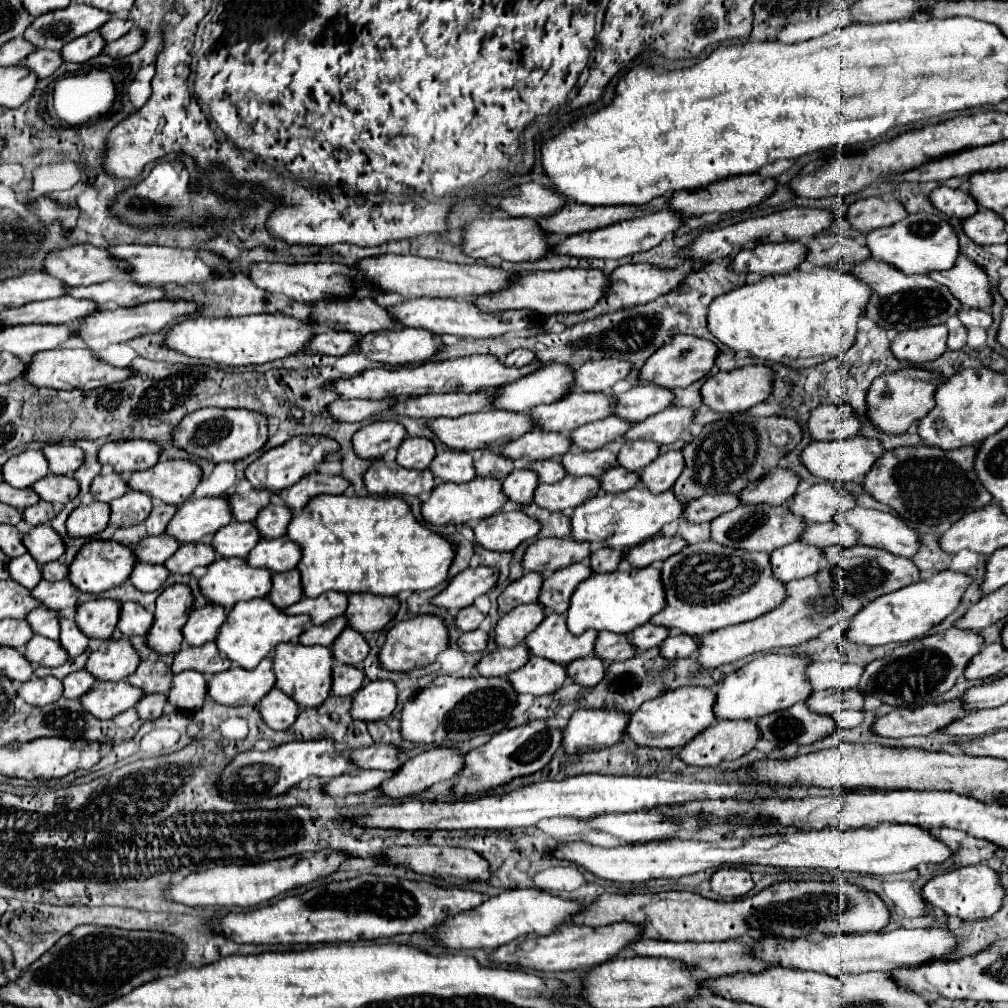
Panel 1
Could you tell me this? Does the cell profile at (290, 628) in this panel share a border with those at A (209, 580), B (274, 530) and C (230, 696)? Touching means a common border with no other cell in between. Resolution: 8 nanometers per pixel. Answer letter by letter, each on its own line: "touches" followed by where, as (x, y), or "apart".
A: touches (246, 600)
B: apart
C: touches (253, 667)

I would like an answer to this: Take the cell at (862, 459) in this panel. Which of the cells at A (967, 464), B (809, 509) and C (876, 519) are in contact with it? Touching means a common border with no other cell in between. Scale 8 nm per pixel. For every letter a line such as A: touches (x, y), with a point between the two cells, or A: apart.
A: touches (873, 463)
B: touches (831, 482)
C: apart

